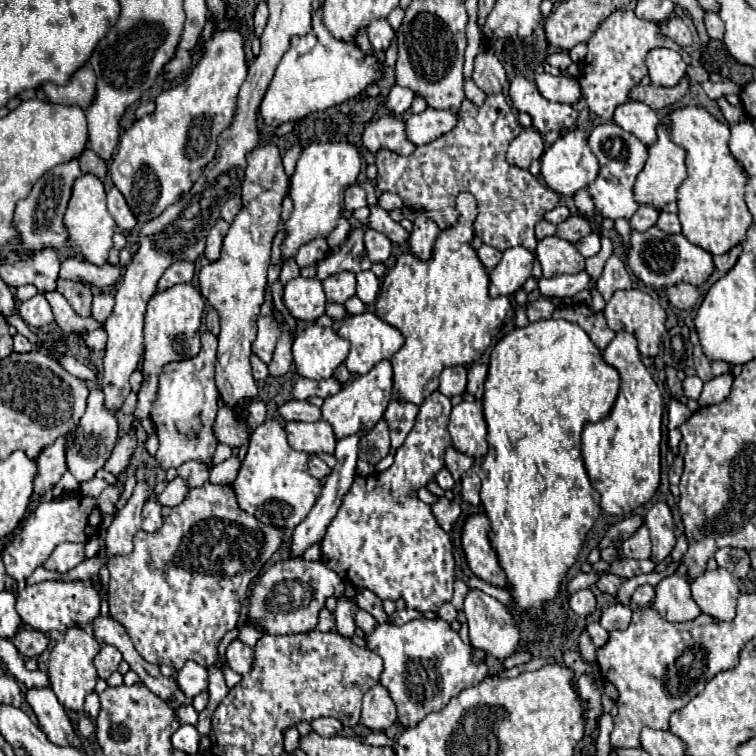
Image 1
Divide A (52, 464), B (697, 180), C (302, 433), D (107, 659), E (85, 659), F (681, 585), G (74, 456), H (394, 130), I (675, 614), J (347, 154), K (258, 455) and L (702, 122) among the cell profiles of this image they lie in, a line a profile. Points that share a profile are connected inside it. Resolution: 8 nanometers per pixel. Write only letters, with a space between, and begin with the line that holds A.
A
B L
C
D
E
F I
G
H
J
K

